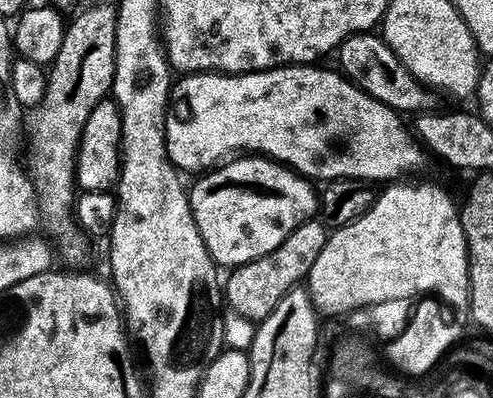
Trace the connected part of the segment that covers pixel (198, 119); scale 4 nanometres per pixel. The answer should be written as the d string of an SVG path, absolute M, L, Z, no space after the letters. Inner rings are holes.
M287 64L268 68L265 72L194 72L182 75L181 81L172 85L165 122L169 159L178 169L197 174L220 165L234 154L260 154L288 165L302 176L324 182L397 182L408 177L405 176L408 172L424 166L426 153L415 139L410 125L401 121L404 120L402 113L356 88L340 71L317 67L321 66Z

